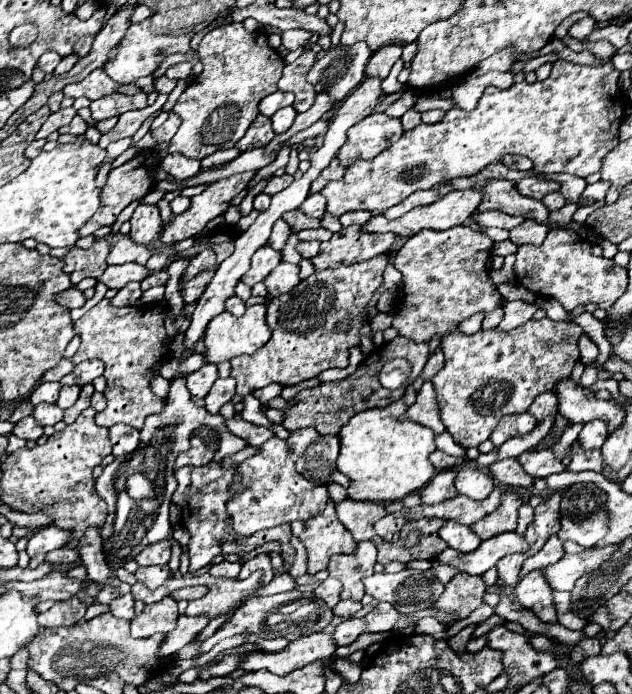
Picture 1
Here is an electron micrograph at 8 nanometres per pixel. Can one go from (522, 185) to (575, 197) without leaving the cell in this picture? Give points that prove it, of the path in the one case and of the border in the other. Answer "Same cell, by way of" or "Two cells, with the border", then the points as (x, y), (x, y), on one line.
Two cells, with the border (538, 177), (546, 178), (547, 180), (555, 180), (556, 182), (559, 182), (561, 184), (560, 191)

